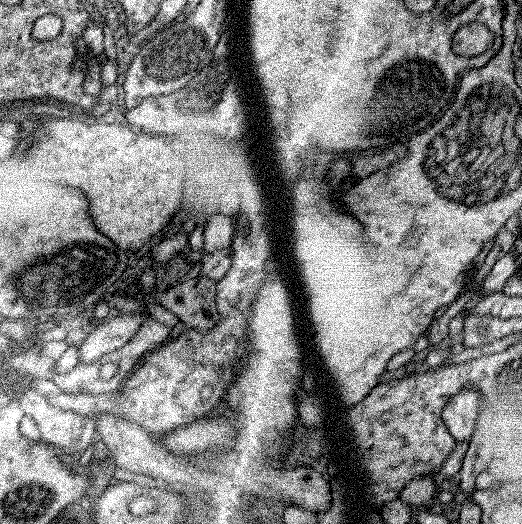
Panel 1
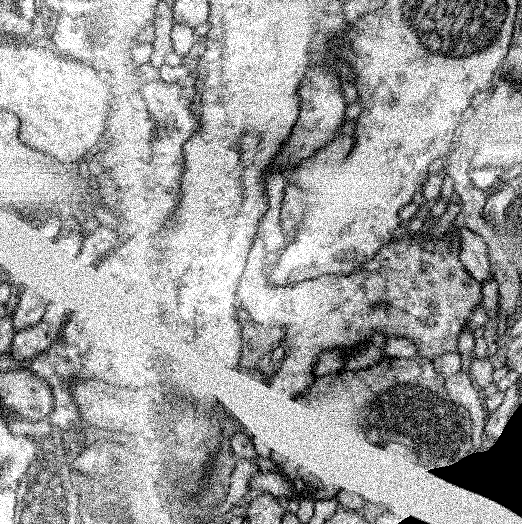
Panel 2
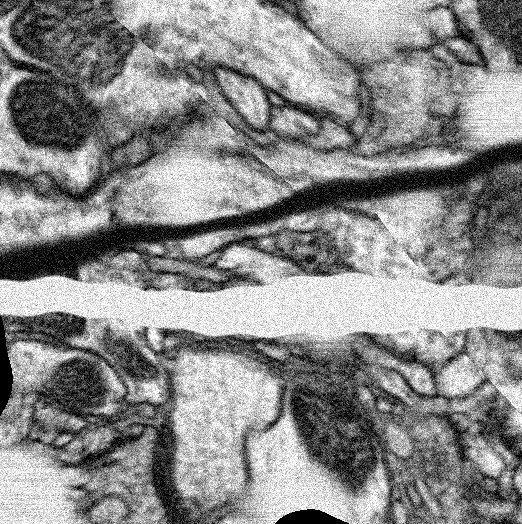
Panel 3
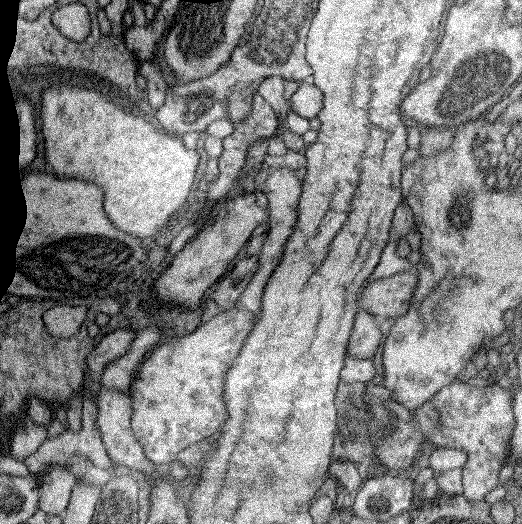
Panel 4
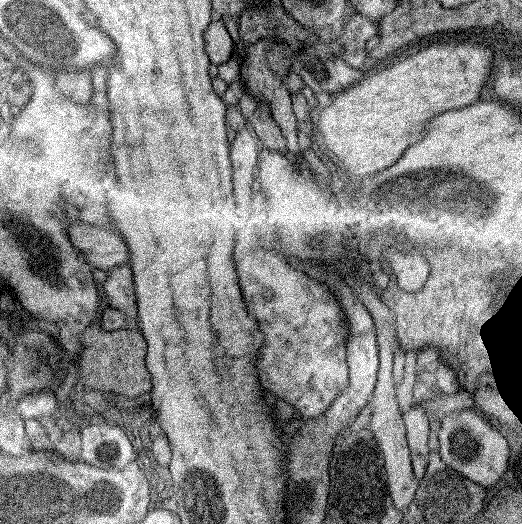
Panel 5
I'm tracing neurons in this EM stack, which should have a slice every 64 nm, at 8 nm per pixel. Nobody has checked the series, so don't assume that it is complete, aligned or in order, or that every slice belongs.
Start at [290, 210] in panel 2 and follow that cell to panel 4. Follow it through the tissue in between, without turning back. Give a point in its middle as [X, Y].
[366, 335]

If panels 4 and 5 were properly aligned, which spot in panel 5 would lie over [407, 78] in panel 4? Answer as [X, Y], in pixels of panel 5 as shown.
[111, 19]

